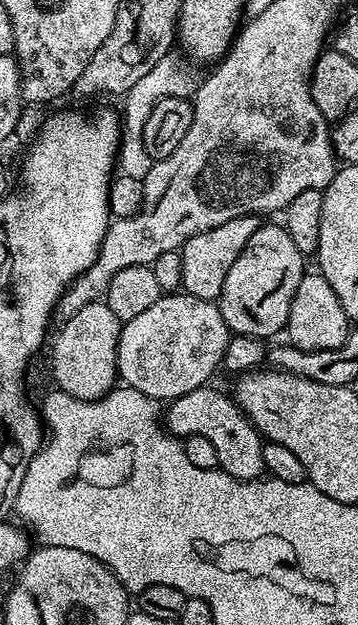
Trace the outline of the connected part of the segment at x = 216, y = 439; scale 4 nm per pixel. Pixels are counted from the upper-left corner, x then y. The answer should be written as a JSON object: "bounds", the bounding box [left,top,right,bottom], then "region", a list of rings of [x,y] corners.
{"bounds":[164,384,266,481],"region":[[[210,384],[202,385],[196,390],[189,391],[188,394],[184,394],[180,398],[171,401],[167,405],[167,412],[166,409],[164,412],[164,426],[166,430],[171,435],[179,438],[198,436],[207,439],[215,447],[218,467],[230,477],[236,478],[238,481],[263,479],[266,471],[264,458],[262,457],[263,437],[259,436],[258,431],[254,428],[254,423],[234,403],[233,397],[227,393],[225,395],[222,391],[214,387]]]}

